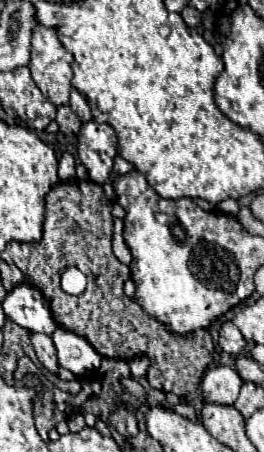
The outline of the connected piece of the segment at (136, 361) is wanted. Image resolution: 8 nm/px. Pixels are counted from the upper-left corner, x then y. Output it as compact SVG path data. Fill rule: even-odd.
M136 356L136 358L132 358L128 364L130 364L130 370L132 370L132 376L140 378L140 376L144 376L144 374L146 374L150 360L148 360L146 356Z

